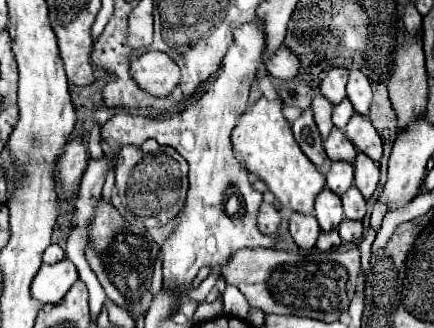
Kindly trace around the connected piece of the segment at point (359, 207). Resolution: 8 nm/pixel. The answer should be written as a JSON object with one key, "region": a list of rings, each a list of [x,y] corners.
{"region":[[[350,187],[342,195],[342,205],[344,205],[344,215],[348,219],[358,219],[358,221],[364,219],[364,215],[366,215],[366,199],[362,197],[362,193],[358,193],[356,187]]]}

